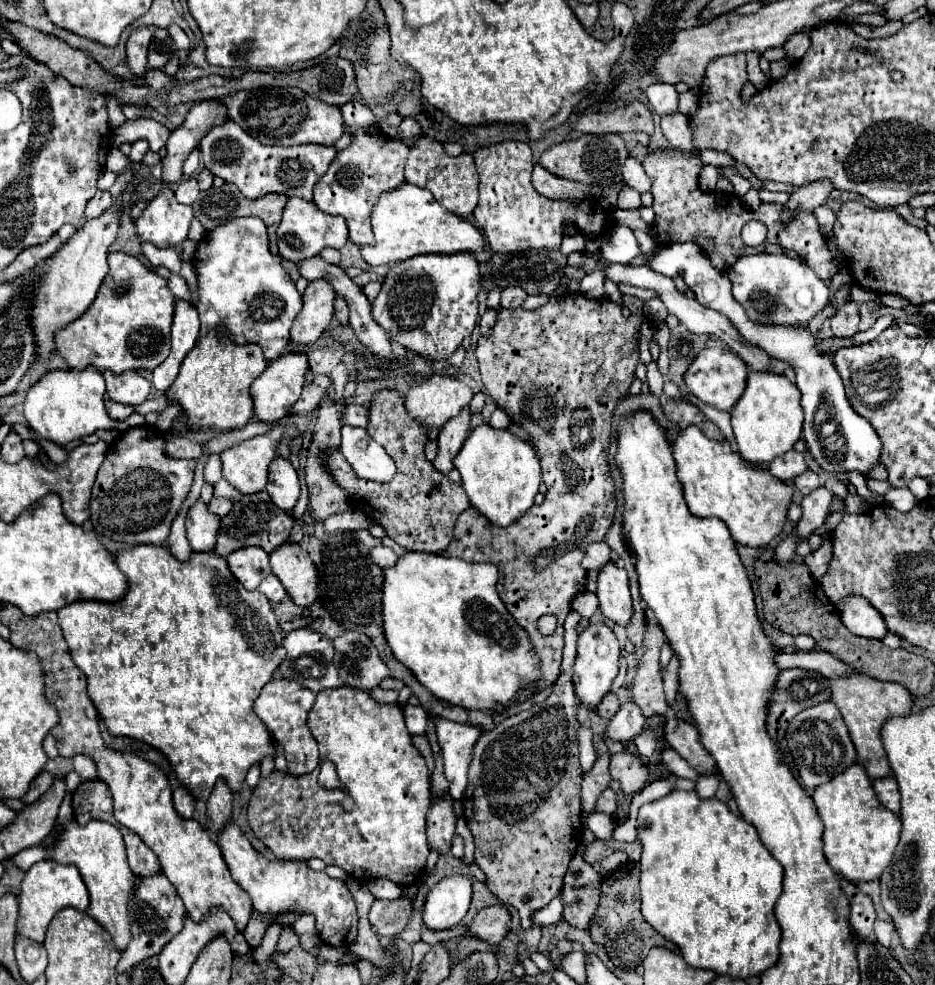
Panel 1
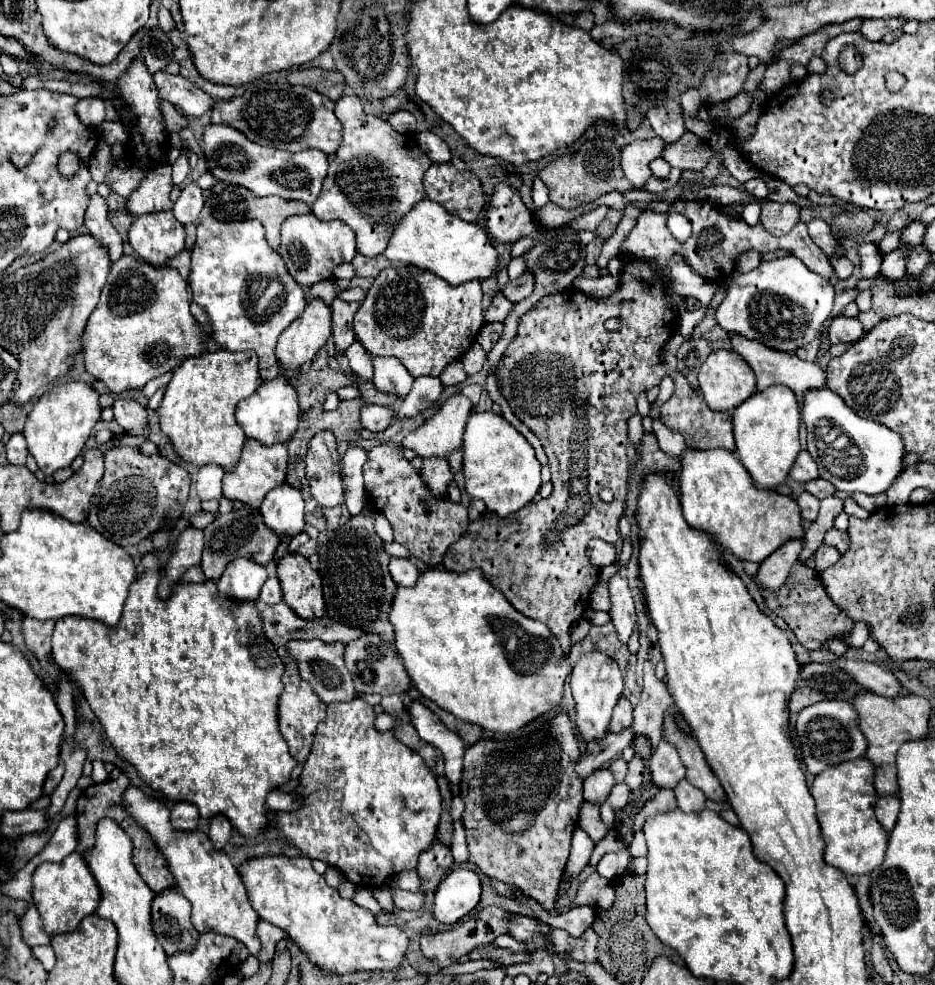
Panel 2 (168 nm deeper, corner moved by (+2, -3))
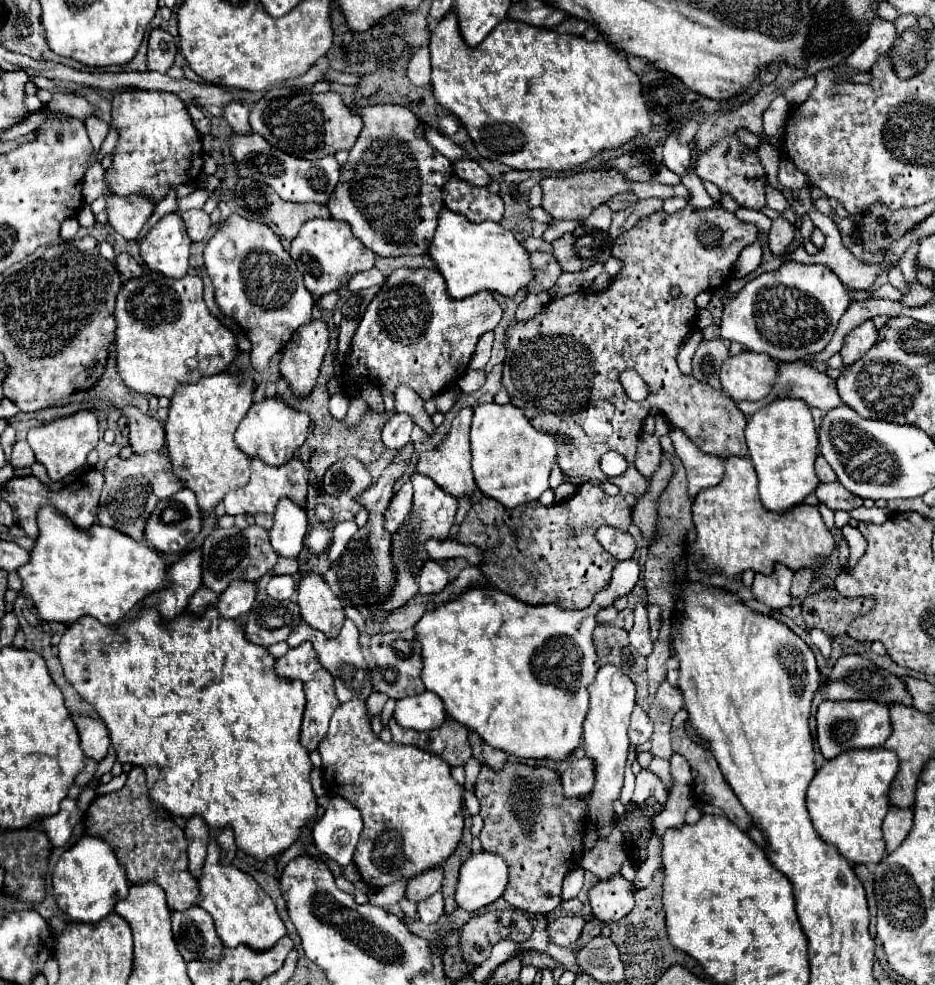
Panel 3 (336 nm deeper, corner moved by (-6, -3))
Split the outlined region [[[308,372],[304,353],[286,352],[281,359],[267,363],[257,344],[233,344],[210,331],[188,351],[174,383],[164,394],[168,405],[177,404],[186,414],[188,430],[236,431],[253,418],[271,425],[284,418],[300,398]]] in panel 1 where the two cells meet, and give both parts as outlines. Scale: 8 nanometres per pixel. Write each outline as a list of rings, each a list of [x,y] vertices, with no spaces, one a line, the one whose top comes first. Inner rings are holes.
[[[210,331],[188,351],[174,383],[164,394],[168,405],[177,404],[186,414],[188,430],[236,431],[254,418],[249,389],[267,366],[257,344],[233,344],[216,331]]]
[[[286,352],[281,359],[268,363],[268,366],[254,382],[252,382],[249,394],[254,404],[253,417],[257,423],[275,425],[290,410],[296,400],[300,398],[302,388],[305,386],[305,375],[308,369],[308,357],[304,353]]]

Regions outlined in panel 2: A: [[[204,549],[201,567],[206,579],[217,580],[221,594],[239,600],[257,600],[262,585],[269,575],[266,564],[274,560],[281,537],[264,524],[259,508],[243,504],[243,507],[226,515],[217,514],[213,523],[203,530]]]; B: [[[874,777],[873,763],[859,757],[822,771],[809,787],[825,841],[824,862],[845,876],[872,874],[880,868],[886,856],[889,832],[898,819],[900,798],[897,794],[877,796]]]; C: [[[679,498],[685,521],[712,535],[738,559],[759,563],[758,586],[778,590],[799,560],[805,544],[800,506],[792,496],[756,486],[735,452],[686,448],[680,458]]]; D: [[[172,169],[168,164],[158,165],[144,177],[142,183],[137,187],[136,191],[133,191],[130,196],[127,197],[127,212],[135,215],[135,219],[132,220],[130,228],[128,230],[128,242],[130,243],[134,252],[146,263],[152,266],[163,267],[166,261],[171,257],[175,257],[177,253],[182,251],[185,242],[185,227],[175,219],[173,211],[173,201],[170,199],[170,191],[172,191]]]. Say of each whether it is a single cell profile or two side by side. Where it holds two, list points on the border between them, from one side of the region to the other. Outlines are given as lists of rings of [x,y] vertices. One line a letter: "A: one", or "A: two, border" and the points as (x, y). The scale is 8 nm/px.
A: two, border (265, 565), (245, 556), (234, 558), (223, 569), (217, 580)
B: two, border (877, 796), (873, 811), (877, 821), (889, 831)
C: two, border (804, 538), (789, 538), (759, 563)
D: two, border (170, 210), (157, 210), (135, 217)

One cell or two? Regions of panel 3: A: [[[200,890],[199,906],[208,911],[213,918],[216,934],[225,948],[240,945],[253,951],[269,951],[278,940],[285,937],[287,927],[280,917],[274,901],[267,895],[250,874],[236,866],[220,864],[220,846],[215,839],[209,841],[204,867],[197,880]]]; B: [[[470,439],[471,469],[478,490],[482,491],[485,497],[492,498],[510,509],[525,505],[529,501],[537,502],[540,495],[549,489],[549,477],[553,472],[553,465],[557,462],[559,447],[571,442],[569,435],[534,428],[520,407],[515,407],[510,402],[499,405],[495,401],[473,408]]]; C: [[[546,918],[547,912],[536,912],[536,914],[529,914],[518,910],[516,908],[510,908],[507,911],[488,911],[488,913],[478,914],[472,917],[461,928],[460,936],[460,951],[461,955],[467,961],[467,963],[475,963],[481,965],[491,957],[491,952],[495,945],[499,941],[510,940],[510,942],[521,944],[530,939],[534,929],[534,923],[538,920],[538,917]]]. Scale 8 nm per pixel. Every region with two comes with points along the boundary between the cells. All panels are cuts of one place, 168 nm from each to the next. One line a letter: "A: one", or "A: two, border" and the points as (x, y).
A: one
B: one
C: one

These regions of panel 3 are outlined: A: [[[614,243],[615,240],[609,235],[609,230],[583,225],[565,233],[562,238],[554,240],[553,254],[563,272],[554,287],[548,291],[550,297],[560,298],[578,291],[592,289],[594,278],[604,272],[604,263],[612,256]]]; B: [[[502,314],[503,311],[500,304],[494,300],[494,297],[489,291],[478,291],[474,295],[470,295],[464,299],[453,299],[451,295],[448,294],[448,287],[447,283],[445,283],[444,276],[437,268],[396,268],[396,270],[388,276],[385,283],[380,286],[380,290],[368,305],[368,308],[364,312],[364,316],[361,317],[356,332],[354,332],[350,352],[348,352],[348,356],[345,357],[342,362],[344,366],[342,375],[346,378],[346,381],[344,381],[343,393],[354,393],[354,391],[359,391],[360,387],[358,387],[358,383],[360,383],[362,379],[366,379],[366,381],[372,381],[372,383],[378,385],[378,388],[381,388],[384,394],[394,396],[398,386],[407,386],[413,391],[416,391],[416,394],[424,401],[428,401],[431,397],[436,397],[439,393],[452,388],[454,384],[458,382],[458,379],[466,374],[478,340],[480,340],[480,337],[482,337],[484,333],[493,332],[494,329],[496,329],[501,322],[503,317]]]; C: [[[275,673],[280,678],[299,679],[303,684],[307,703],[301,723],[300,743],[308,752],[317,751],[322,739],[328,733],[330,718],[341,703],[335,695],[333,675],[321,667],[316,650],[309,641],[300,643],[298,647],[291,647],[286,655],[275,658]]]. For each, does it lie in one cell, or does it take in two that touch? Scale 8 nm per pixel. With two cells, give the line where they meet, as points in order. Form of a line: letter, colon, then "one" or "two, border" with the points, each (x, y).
A: two, border (603, 264), (600, 261), (581, 271), (563, 272)
B: one
C: one

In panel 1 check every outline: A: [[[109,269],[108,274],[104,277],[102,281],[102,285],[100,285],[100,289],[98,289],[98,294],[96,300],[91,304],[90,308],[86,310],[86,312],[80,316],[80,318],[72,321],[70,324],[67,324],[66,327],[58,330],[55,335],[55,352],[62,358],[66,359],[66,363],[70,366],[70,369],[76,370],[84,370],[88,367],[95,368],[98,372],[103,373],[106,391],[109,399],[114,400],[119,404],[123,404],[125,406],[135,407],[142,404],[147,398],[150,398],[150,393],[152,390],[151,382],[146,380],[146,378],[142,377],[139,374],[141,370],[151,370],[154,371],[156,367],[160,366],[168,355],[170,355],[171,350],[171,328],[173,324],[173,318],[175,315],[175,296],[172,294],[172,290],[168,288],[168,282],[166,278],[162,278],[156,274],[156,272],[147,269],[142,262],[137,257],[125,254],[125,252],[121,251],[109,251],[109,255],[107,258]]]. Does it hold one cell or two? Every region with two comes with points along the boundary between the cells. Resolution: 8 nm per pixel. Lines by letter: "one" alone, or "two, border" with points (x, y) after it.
A: two, border (138, 371), (127, 370), (121, 374), (114, 374), (106, 370), (103, 373)

